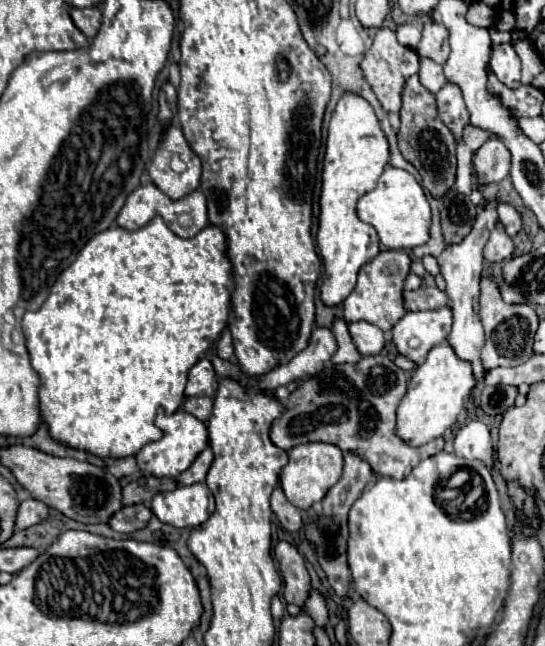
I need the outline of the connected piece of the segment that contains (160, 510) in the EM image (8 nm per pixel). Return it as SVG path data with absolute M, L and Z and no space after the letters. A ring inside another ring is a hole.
M204 482L192 486L178 486L172 492L156 494L152 500L152 512L164 524L176 528L194 528L208 520L210 490Z

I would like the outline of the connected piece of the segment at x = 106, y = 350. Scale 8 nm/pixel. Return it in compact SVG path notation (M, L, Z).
M154 218L150 224L146 224L144 228L134 230L134 232L128 232L120 226L108 228L104 232L92 236L86 242L86 246L80 250L76 260L56 278L46 302L36 312L26 312L22 318L22 332L26 336L26 348L30 352L32 368L40 376L38 408L40 408L42 420L48 424L48 432L54 442L64 444L68 448L84 450L98 458L126 458L126 456L138 454L144 444L160 440L164 436L164 432L154 424L158 408L164 408L166 414L174 414L178 410L178 406L184 400L188 370L212 346L212 342L220 336L220 332L226 328L226 322L228 322L232 274L230 274L230 262L224 256L224 250L226 250L226 236L222 234L220 228L208 226L194 238L182 240L164 224L162 218Z

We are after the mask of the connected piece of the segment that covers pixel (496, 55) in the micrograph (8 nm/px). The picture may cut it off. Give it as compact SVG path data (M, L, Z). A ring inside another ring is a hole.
M496 44L492 46L490 70L510 88L520 86L520 60L516 58L512 44Z

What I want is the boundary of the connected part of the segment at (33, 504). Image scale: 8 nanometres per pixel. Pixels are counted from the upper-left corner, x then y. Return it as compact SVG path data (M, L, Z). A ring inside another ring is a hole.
M26 500L20 504L18 508L18 516L16 516L16 528L18 530L24 530L24 528L30 528L38 522L42 522L46 518L46 504L40 502L40 500Z

